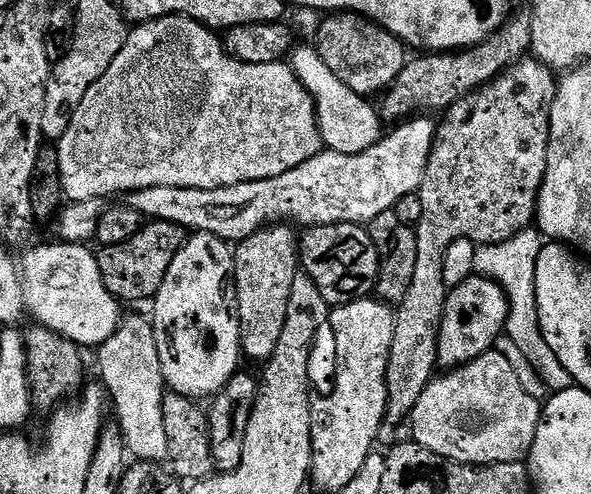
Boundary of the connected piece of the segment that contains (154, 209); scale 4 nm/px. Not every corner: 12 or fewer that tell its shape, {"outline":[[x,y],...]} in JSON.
{"outline":[[437,123],[279,177],[155,185],[124,206],[230,245],[270,225],[372,223],[427,173]]}

